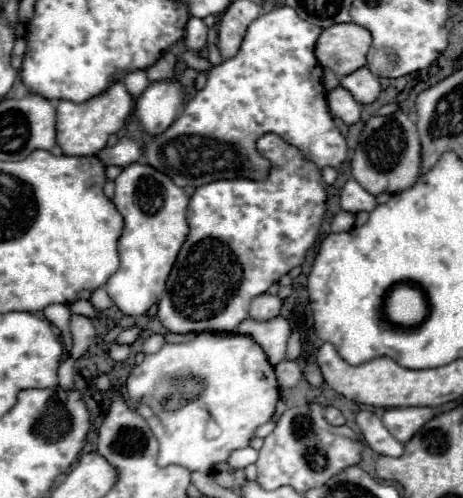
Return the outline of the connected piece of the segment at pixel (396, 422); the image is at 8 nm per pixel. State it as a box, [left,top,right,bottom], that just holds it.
[382,408,434,444]

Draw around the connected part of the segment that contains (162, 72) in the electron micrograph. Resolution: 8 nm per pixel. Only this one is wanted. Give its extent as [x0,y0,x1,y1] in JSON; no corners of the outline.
[146,52,176,82]

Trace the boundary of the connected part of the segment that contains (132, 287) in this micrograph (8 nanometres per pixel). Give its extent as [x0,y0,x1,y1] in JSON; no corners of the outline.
[106,162,188,316]

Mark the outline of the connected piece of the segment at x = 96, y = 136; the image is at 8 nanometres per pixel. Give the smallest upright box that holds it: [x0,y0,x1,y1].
[56,82,134,156]

